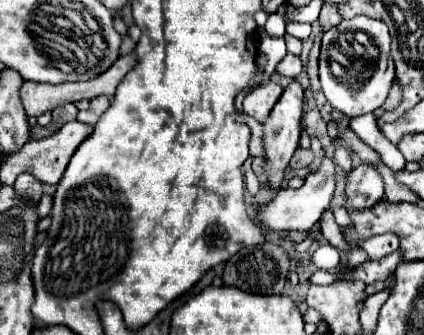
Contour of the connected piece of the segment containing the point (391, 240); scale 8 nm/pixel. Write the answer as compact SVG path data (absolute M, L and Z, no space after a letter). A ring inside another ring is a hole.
M387 232L387 234L371 236L367 240L359 240L357 246L363 248L371 260L379 260L379 258L383 258L383 256L387 256L399 248L399 238L397 238L397 234Z

